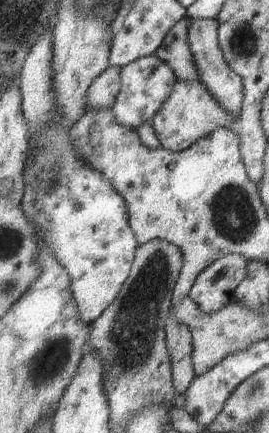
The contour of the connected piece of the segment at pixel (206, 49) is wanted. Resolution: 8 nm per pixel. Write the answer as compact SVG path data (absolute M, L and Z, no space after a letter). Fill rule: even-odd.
M217 19L194 20L190 24L190 48L194 52L194 62L198 68L198 74L202 78L202 83L210 90L210 93L230 114L236 118L242 114L243 104L245 102L245 83L241 76L234 72L226 56L222 52L219 42L220 22Z

